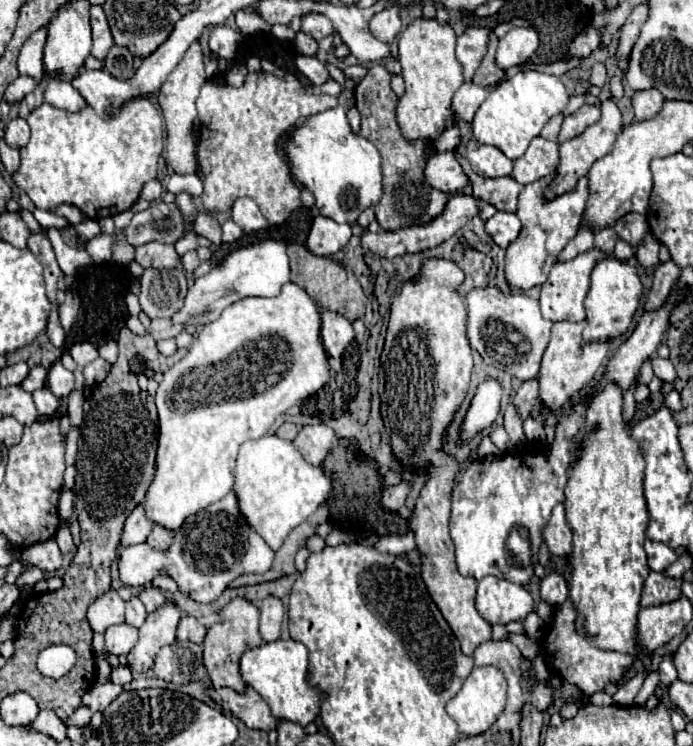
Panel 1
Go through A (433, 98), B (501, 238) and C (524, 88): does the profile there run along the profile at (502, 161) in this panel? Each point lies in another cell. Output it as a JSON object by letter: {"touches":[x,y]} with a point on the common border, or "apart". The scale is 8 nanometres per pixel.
{"A":"apart","B":"apart","C":{"touches":[494,146]}}

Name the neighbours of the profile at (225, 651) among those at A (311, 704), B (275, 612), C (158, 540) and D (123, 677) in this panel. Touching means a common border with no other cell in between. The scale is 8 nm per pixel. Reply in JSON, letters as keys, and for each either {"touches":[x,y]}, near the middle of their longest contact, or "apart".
{"A":{"touches":[239,661]},"B":{"touches":[258,625]},"C":"apart","D":"apart"}

